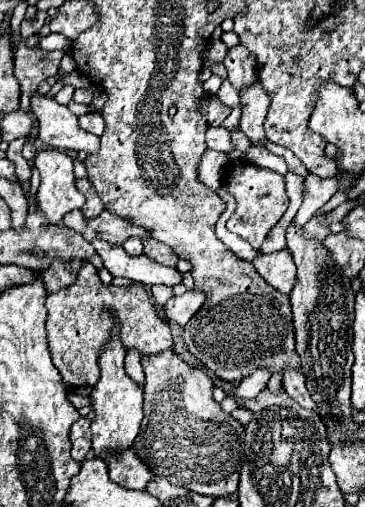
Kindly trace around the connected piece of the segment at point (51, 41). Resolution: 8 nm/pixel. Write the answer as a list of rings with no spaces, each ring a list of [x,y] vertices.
[[[50,33],[46,37],[41,38],[39,47],[43,50],[62,50],[68,52],[72,41],[68,41],[66,36],[60,33]]]

